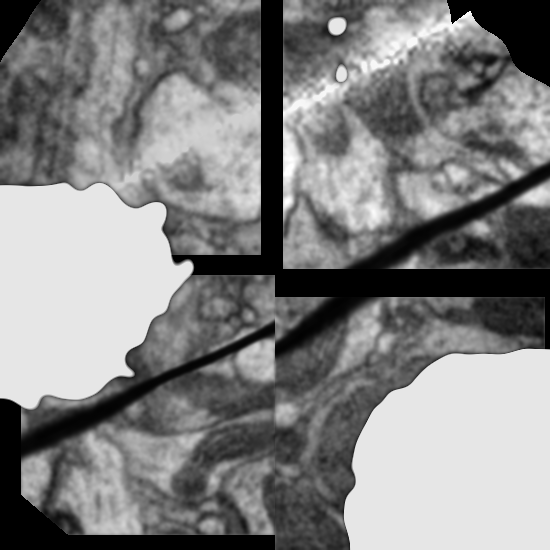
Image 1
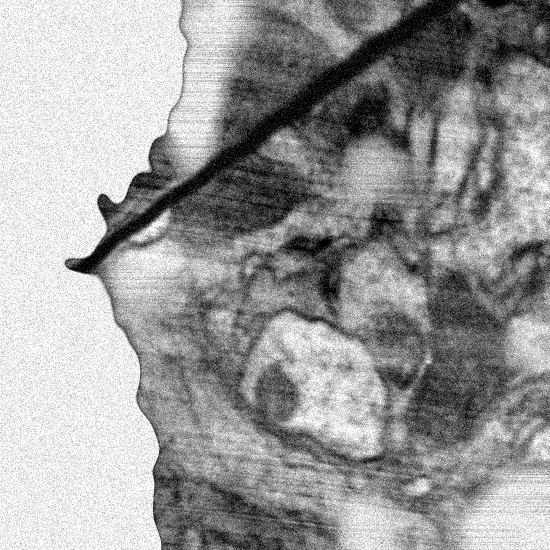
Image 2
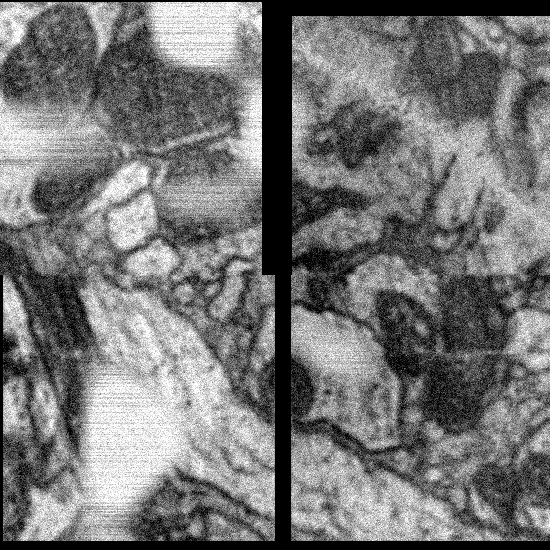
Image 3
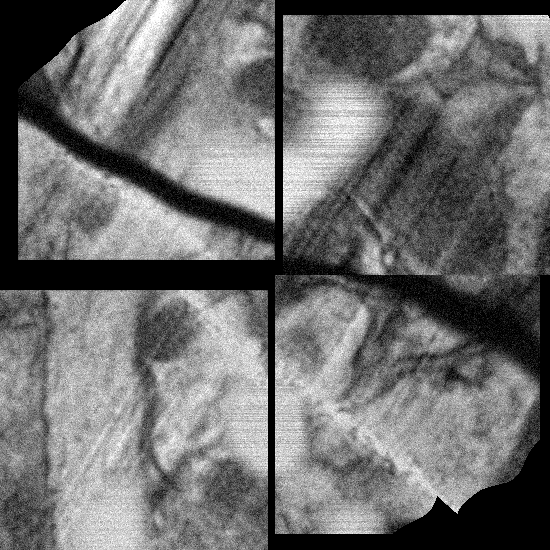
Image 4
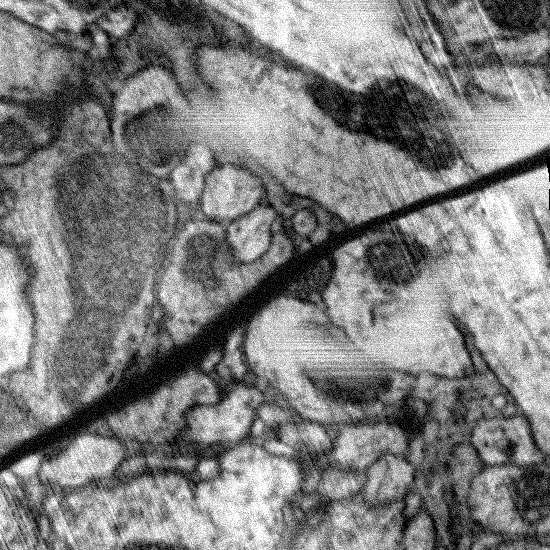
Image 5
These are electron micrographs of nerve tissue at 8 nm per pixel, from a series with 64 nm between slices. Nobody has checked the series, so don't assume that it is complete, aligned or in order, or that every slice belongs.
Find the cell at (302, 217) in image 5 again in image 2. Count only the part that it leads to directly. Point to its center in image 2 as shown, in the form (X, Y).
(175, 303)

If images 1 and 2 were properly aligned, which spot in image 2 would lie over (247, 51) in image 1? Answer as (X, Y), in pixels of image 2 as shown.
(439, 418)

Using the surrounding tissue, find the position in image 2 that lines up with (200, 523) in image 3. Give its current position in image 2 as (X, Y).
(196, 526)

